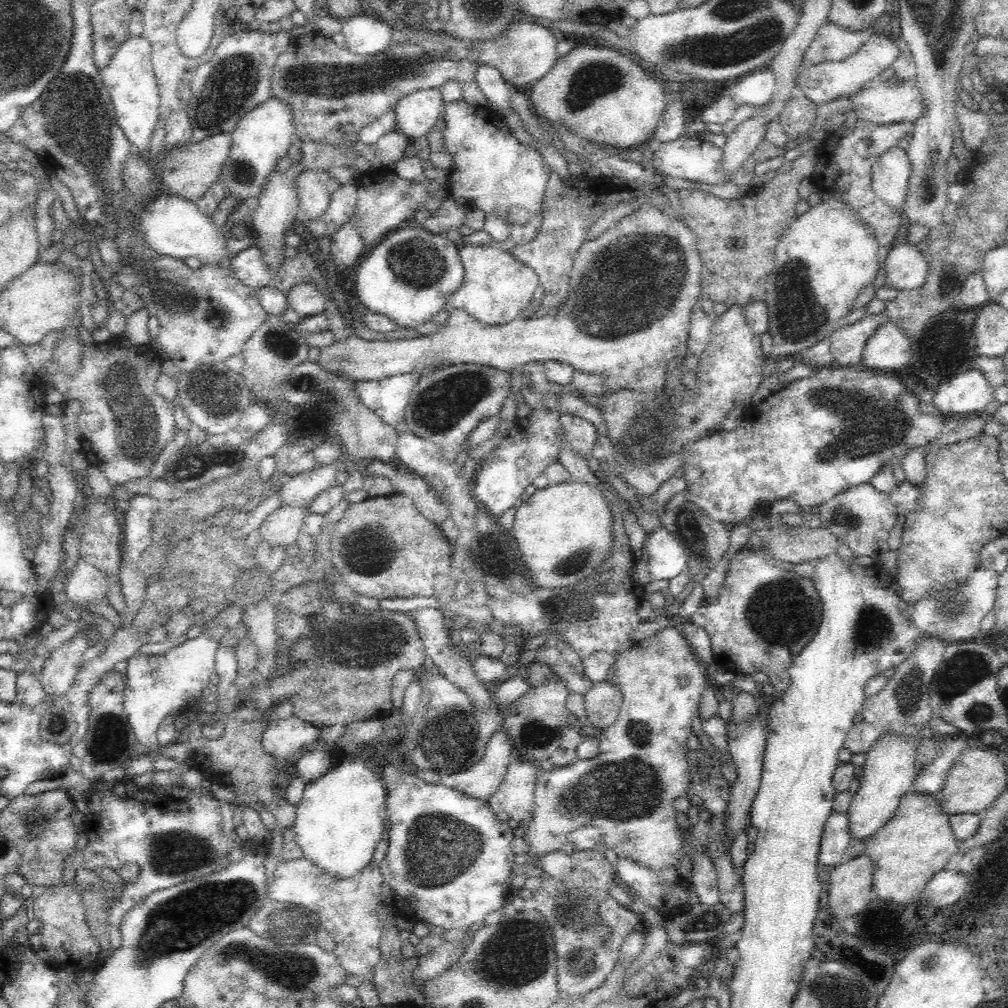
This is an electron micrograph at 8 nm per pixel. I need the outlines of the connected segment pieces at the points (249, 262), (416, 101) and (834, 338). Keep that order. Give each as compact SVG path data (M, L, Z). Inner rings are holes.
M254 244L252 248L246 248L242 252L238 252L236 256L230 258L230 266L232 266L232 274L238 282L260 290L264 286L272 286L272 274L264 262L262 250Z
M440 88L420 90L404 96L394 112L396 112L396 132L404 134L412 142L424 142L428 132L436 126L438 118L444 114L444 98Z
M884 314L868 316L852 326L836 330L830 336L830 350L832 350L832 356L836 358L836 362L844 368L854 368L854 366L860 368L860 364L862 364L860 358L864 354L868 338L872 334L876 334L876 330L880 330L882 322L886 322Z

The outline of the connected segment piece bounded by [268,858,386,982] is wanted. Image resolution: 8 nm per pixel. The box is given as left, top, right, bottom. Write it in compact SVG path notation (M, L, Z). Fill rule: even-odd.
M298 858L278 862L278 868L268 874L268 900L282 904L296 904L312 910L320 916L322 926L330 932L336 942L334 954L340 958L340 964L348 974L366 976L362 980L370 982L374 974L374 966L382 960L380 940L382 940L382 920L384 908L382 902L382 884L384 874L380 874L380 866L370 862L356 878L334 878L326 874L320 866L310 862L308 858Z

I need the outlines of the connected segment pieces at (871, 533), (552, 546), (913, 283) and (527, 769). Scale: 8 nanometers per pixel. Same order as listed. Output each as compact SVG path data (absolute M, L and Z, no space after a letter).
M862 484L862 486L854 486L844 490L842 494L836 494L834 498L830 498L828 502L824 502L822 506L812 510L814 516L820 518L820 528L830 530L838 540L842 540L842 546L848 546L854 556L882 556L884 552L888 552L888 532L894 528L896 518L900 516L896 504L892 502L890 494L880 492L870 484Z
M564 482L556 486L548 486L544 490L538 490L532 494L524 504L516 510L514 520L514 540L518 542L524 566L528 566L528 578L536 588L552 588L552 590L566 590L570 586L576 586L580 580L588 580L594 570L606 562L610 548L612 548L612 530L614 530L614 518L610 510L610 502L604 496L604 492L590 484L580 482Z
M898 242L890 250L888 258L884 258L884 260L886 260L884 270L886 270L886 278L888 278L884 286L898 290L898 292L908 292L908 294L912 294L914 290L924 286L930 268L928 268L922 252L916 246Z
M512 762L508 766L508 774L496 794L488 800L488 806L494 814L506 812L510 820L524 822L532 820L536 810L534 792L538 778L542 774L540 764L532 762Z

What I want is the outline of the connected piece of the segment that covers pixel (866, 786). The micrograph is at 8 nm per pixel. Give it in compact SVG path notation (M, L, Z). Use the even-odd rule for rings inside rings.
M884 736L872 750L868 752L864 774L860 778L860 790L852 796L852 804L848 814L848 828L850 836L864 840L872 838L876 832L884 828L900 808L900 800L912 790L918 770L916 770L916 756L918 756L918 744L908 740L908 738L898 738L898 736Z

